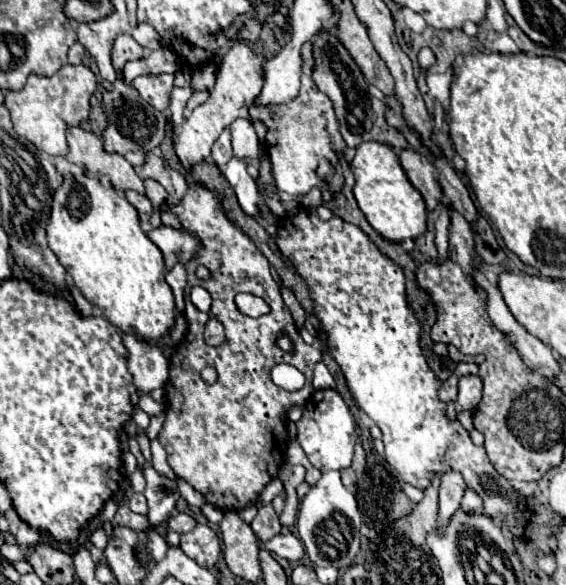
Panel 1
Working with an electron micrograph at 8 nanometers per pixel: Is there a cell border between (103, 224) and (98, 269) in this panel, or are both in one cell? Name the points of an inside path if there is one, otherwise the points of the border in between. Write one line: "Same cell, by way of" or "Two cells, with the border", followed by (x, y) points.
Same cell, by way of (103, 247)

